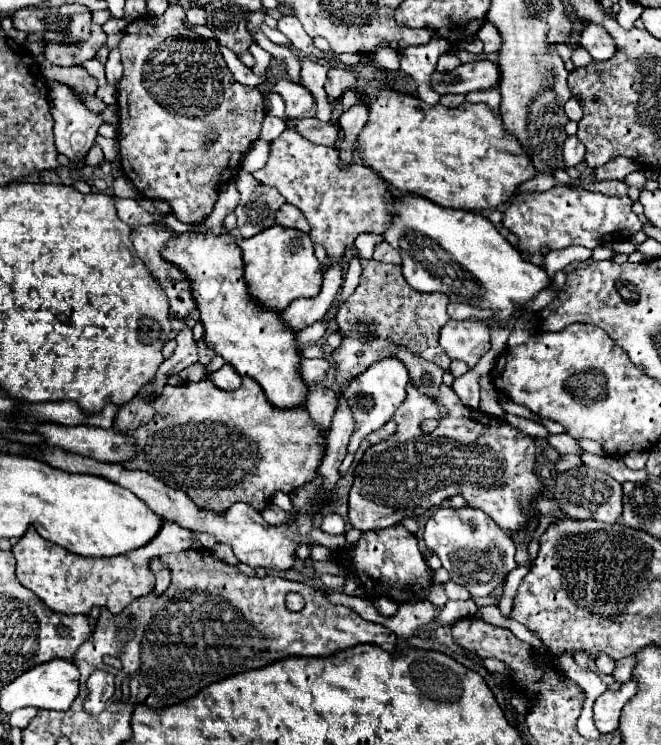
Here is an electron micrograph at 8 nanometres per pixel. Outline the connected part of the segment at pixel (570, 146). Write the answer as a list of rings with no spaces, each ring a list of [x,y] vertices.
[[[568,136],[564,142],[564,164],[566,166],[578,166],[580,162],[584,162],[584,154],[586,154],[586,146],[578,140],[578,136]]]

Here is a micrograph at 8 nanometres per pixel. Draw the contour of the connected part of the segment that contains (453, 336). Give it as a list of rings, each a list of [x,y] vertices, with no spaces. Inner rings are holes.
[[[448,320],[440,330],[440,346],[450,358],[464,360],[470,368],[490,348],[490,334],[484,322]]]

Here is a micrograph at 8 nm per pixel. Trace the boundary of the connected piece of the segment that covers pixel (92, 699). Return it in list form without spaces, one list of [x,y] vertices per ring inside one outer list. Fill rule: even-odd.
[[[94,670],[86,680],[86,688],[88,688],[88,694],[84,700],[84,708],[86,712],[96,716],[104,710],[106,700],[114,694],[114,676],[104,670]]]

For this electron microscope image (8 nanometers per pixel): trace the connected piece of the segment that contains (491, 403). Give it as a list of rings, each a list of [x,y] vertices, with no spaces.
[[[488,375],[480,379],[480,410],[494,416],[494,418],[504,418],[504,410],[502,406],[496,402],[496,390]]]

